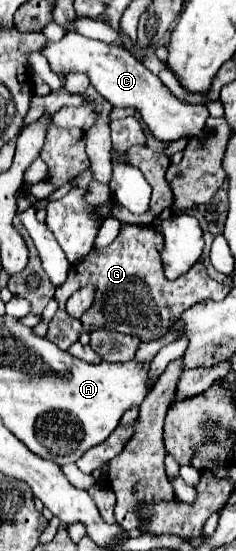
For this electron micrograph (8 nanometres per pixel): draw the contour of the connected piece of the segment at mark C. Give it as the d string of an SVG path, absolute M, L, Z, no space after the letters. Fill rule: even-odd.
M70 32L60 42L48 42L42 54L48 58L56 74L88 72L90 84L106 102L110 102L114 108L134 108L140 114L140 120L152 138L160 142L176 142L180 138L204 140L204 126L208 118L206 104L186 104L178 100L156 74L152 74L132 56L130 50L108 46L100 40Z

